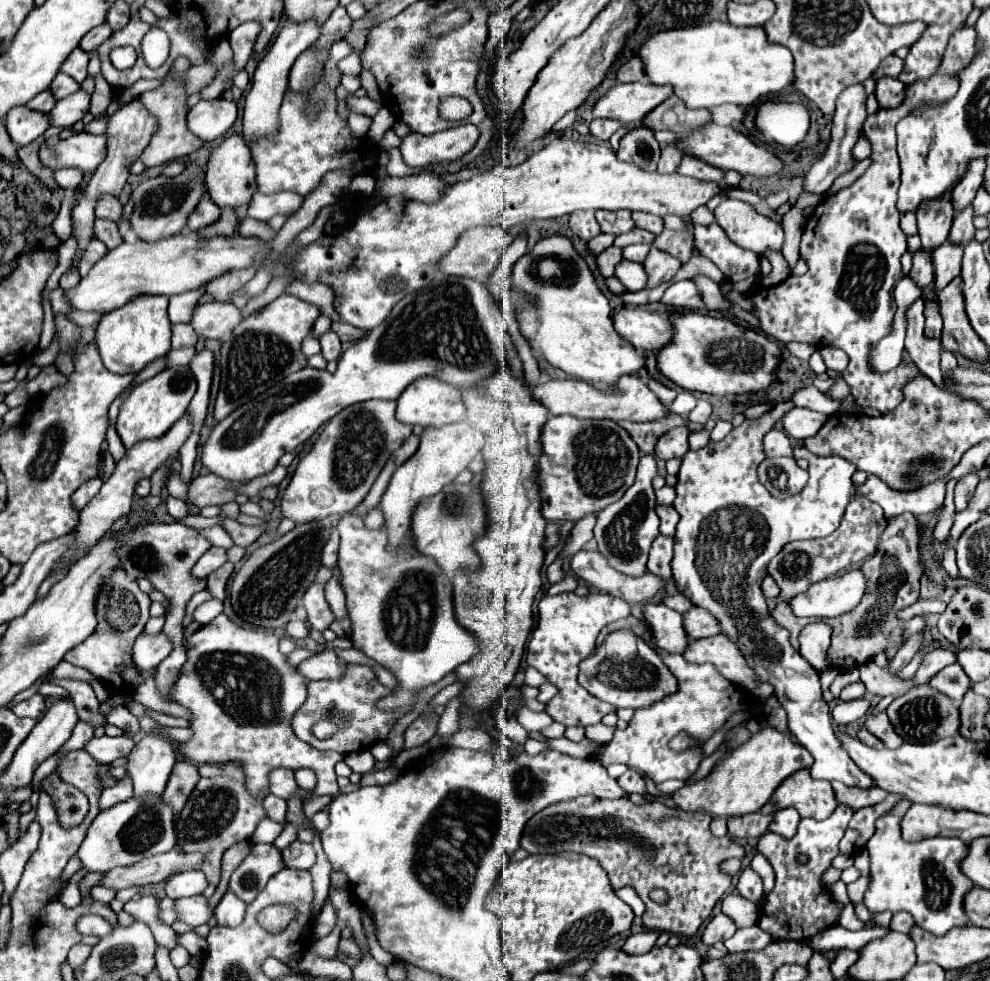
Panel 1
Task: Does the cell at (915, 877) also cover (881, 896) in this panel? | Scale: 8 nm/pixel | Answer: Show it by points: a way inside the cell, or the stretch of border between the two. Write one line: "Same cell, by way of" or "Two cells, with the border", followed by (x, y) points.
Same cell, by way of (908, 873)

